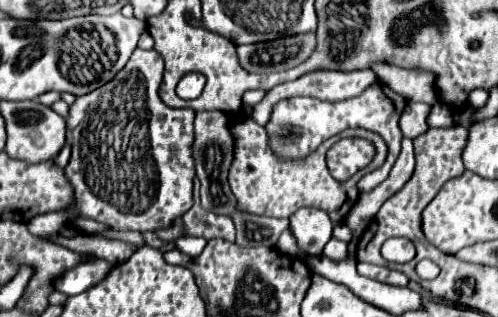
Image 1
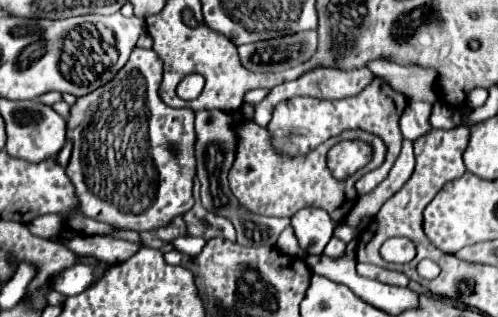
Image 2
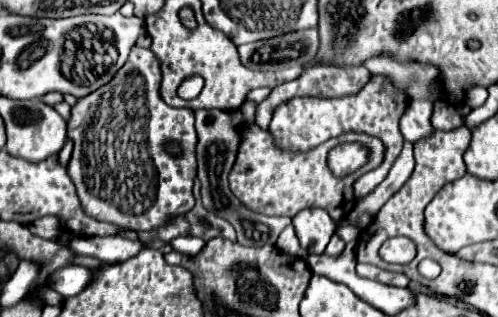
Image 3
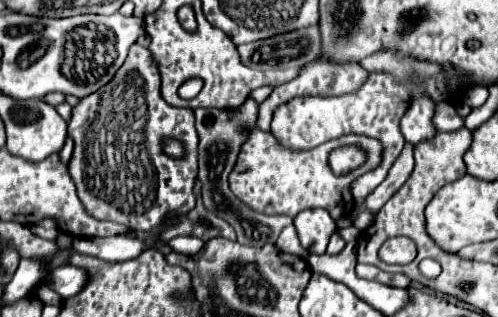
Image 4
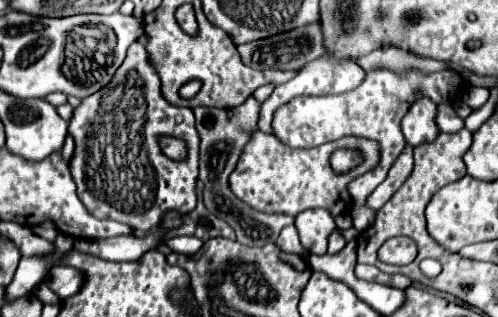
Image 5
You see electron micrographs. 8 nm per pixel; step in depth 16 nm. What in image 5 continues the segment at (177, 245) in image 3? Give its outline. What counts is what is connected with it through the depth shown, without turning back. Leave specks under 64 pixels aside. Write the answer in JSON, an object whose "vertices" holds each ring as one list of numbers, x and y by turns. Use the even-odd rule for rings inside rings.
{"vertices":[[176,236,170,240,170,250,172,252,180,252,180,254,196,254,202,248,202,240,196,236]]}

